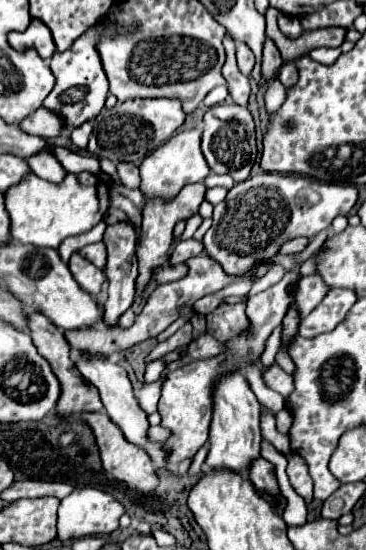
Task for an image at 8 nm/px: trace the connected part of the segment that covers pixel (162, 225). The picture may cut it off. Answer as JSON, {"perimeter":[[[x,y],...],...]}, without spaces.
{"perimeter":[[[193,183],[187,185],[171,203],[151,199],[143,203],[143,225],[139,231],[139,241],[137,241],[137,263],[139,263],[139,279],[137,279],[137,297],[143,295],[147,285],[153,281],[153,273],[157,267],[165,265],[169,261],[169,249],[173,243],[173,227],[177,221],[189,219],[199,211],[199,205],[205,199],[205,183]]]}

